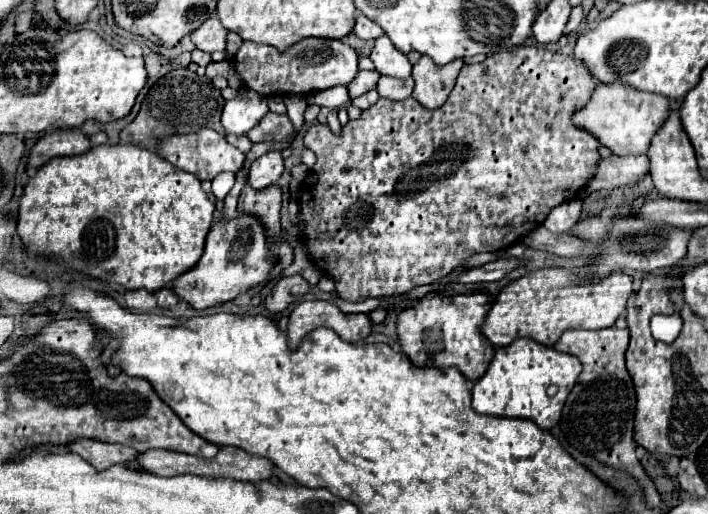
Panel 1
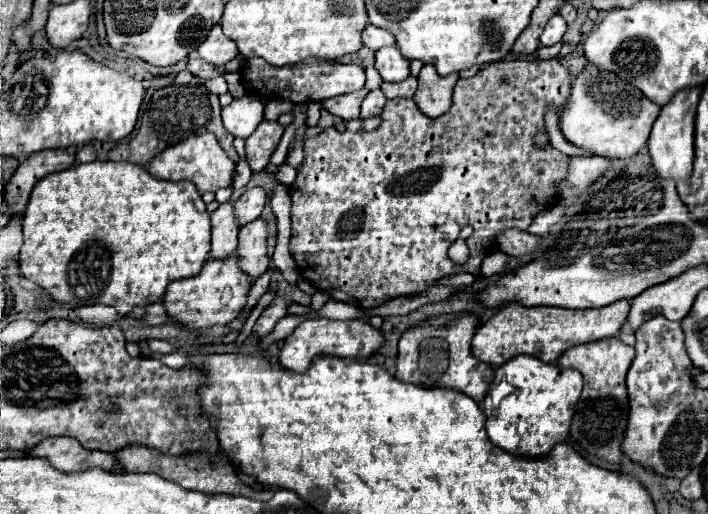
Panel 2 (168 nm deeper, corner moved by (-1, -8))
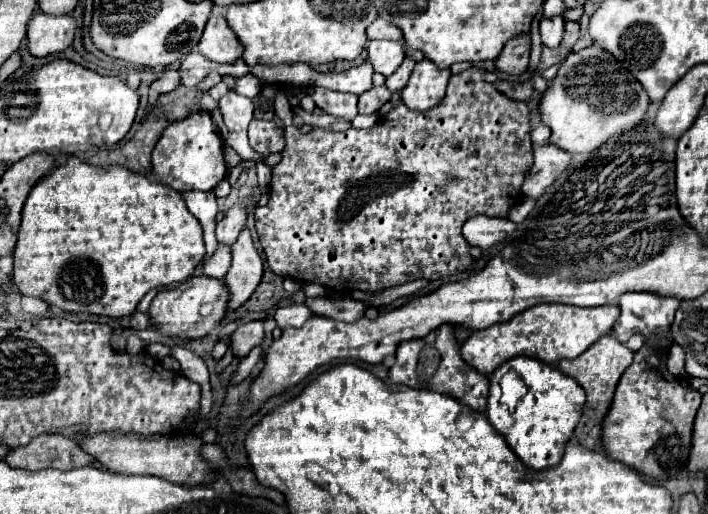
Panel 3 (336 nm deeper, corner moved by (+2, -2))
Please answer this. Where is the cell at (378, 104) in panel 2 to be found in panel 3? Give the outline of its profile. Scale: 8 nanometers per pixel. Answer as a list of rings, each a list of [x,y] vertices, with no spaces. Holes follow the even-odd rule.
[[[375,86],[359,96],[359,114],[375,114],[385,102],[389,102],[391,92],[387,86]]]

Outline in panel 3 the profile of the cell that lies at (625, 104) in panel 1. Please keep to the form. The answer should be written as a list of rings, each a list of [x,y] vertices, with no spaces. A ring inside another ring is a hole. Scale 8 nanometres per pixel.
[[[591,44],[579,52],[571,52],[561,62],[557,76],[549,82],[547,90],[539,100],[539,114],[541,114],[541,124],[545,124],[551,130],[549,144],[555,144],[557,148],[563,148],[569,154],[577,154],[577,152],[595,152],[601,144],[605,144],[605,140],[617,136],[617,132],[625,132],[637,126],[637,122],[641,122],[641,118],[645,116],[647,106],[649,106],[649,96],[643,90],[643,86],[635,80],[635,76],[627,68],[623,68],[611,52],[607,52],[599,44]]]

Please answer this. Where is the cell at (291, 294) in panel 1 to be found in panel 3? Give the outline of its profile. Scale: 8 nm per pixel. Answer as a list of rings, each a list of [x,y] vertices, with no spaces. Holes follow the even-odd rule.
[[[257,320],[257,322],[249,322],[249,324],[241,324],[233,336],[231,336],[231,350],[233,350],[233,356],[237,358],[245,358],[251,348],[259,346],[263,340],[263,322]]]

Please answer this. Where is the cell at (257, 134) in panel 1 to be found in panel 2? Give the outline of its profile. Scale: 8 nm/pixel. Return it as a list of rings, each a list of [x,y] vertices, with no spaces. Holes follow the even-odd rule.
[[[262,120],[260,126],[254,130],[254,134],[246,140],[246,160],[254,172],[264,170],[266,160],[276,150],[282,132],[284,128],[278,122]]]

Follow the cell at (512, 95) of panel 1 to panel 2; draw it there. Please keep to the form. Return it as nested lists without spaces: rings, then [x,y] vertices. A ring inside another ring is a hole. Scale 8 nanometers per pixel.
[[[556,58],[552,60],[502,60],[496,64],[488,64],[482,68],[476,76],[472,78],[460,78],[454,96],[452,96],[452,108],[438,116],[438,118],[428,118],[424,116],[414,100],[388,100],[384,110],[382,110],[382,120],[380,126],[372,132],[338,132],[334,128],[324,128],[318,136],[306,138],[304,140],[304,164],[298,168],[298,178],[290,186],[290,196],[292,196],[292,240],[290,240],[290,254],[296,260],[298,272],[302,278],[306,278],[310,284],[314,284],[318,290],[326,292],[330,298],[352,304],[358,308],[378,308],[398,296],[408,296],[408,294],[418,294],[428,290],[432,284],[436,284],[440,278],[456,272],[472,272],[480,274],[480,264],[482,258],[492,254],[496,246],[496,236],[504,230],[518,228],[518,230],[528,230],[532,220],[536,218],[538,212],[546,210],[548,206],[556,204],[558,200],[558,182],[566,178],[568,166],[570,166],[570,156],[558,152],[550,144],[546,146],[536,146],[534,136],[542,130],[544,132],[544,114],[548,108],[554,108],[558,114],[564,110],[568,104],[572,90],[572,74],[570,70],[560,64]],[[472,226],[474,234],[466,240],[470,258],[464,264],[454,264],[448,256],[448,248],[454,244],[454,240],[460,234],[460,228]]]

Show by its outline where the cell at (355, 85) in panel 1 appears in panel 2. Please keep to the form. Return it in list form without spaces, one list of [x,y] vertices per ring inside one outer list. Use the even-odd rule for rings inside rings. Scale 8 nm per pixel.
[[[362,88],[358,92],[350,92],[350,94],[344,94],[344,96],[336,96],[336,98],[324,100],[322,106],[330,114],[340,116],[342,120],[352,120],[352,118],[360,116],[360,104],[366,98],[366,94],[368,94],[368,88]]]

